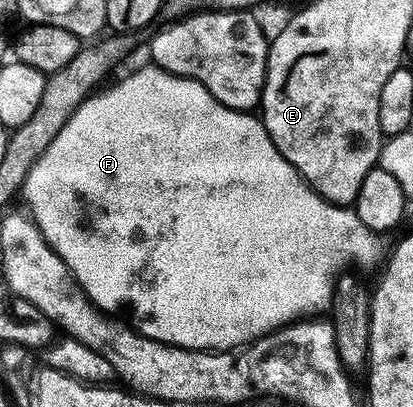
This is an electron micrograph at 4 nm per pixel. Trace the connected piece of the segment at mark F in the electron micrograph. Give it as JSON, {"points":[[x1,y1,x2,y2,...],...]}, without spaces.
{"points":[[156,65,148,66,143,68,142,71,135,72,134,75,127,76,126,79,119,80,114,87,106,86,104,89,98,90,96,93,90,95,85,102,78,105,76,113,69,118,67,125,63,125,63,129,59,129,55,141,51,141,51,145,47,145,43,157,39,157,39,161,35,161,35,165,29,170,29,176,25,178,23,199,25,195,26,201,29,202,30,208,28,207,28,210,39,225,43,237,52,245,54,253,65,263,66,272,72,278,76,279,81,290,89,296,94,308,100,309,105,313,110,313,109,311,115,310,116,307,130,307,133,310,134,317,141,322,139,331,145,338,153,339,157,343,167,343,171,347,185,347,188,351,227,351,230,349,240,349,252,343,254,339,261,339,264,335,270,335,272,331,276,331,277,328,285,326,286,323,300,320,302,317,308,316,313,312,324,312,321,310,324,307,326,310,332,304,333,287,337,284,337,277,342,274,344,268,341,266,344,263,351,262,352,259,359,258,364,251,371,250,376,245,378,236,374,232,369,231,367,225,363,225,363,221,359,221,356,210,350,209,349,207,338,207,336,203,328,203,324,197,318,195,305,182,305,178,285,160,283,153,279,153,279,149,275,149,275,141,271,141,265,124,261,122,256,114,224,107,202,83,197,83,194,79,185,79,181,75,173,75,169,71,161,70]]}

